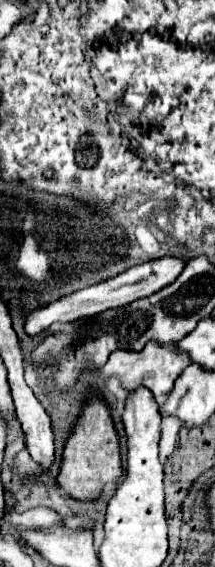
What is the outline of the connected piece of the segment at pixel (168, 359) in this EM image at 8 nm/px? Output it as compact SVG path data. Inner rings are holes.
M147 343L141 351L115 351L109 361L101 367L101 375L103 377L111 377L111 375L119 375L121 377L121 385L131 391L139 385L145 385L153 391L153 395L161 395L171 391L173 387L173 379L177 379L177 375L181 375L181 371L185 367L189 367L189 355L181 355L181 351L177 351L177 345L161 345L161 343Z

